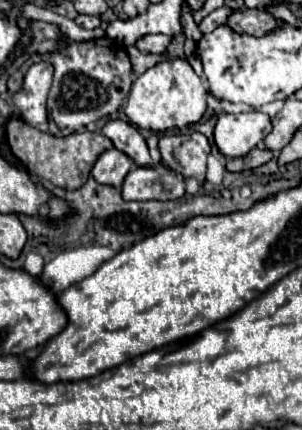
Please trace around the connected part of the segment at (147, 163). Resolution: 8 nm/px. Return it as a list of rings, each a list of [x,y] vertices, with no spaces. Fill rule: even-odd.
[[[112,119],[106,123],[102,133],[114,143],[116,149],[126,153],[138,167],[154,167],[154,161],[148,153],[144,137],[130,123],[120,121],[120,119]]]

